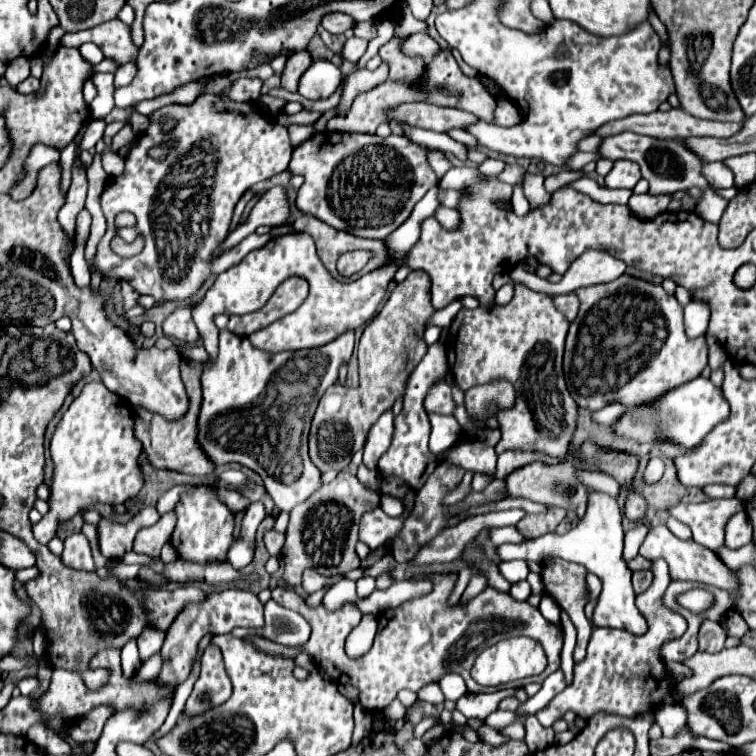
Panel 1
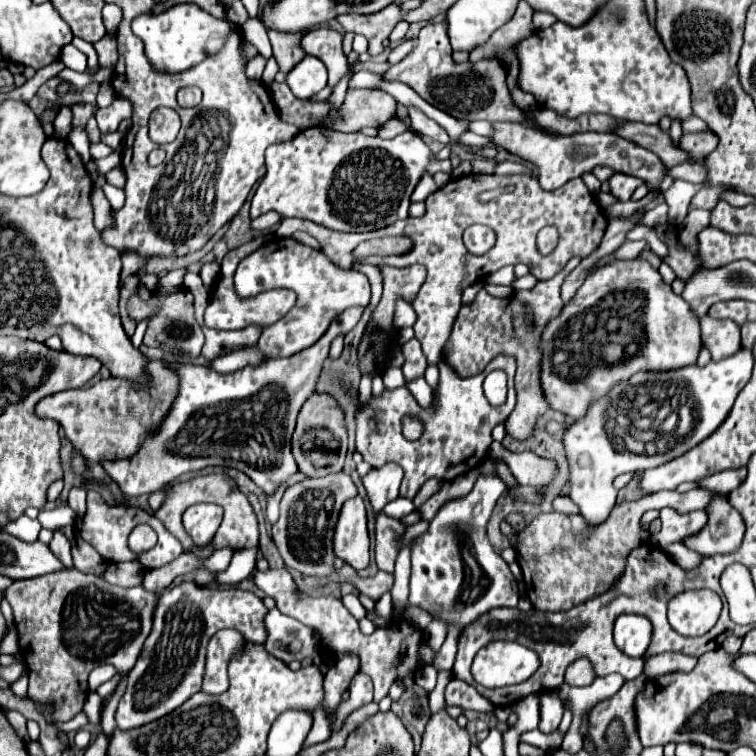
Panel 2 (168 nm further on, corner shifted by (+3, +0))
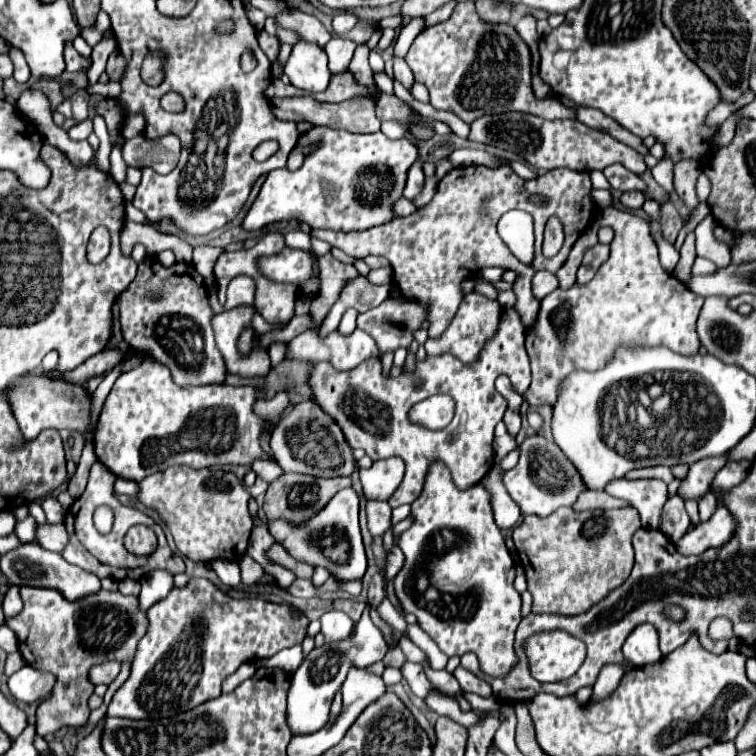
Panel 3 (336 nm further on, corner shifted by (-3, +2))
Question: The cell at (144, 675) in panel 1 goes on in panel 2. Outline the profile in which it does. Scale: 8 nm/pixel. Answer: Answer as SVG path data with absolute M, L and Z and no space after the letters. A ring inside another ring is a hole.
M89 693L83 705L85 715L89 717L89 723L99 729L101 727L101 711L103 711L103 697L99 697L97 693Z

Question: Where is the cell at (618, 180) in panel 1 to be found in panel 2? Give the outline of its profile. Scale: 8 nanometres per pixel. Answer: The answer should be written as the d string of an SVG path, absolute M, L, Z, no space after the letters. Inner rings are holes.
M613 173L609 177L609 187L611 187L611 193L619 199L619 201L629 201L629 197L633 195L633 191L643 185L643 179L637 179L637 177L631 177L631 175L625 175L625 173Z

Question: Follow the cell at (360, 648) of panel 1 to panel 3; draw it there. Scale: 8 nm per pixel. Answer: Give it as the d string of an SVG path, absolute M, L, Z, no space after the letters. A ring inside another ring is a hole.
M369 607L363 611L361 619L357 621L355 633L349 637L335 641L335 643L323 643L321 647L315 647L299 665L299 669L291 675L291 685L287 693L287 723L291 733L315 733L329 721L329 709L335 693L343 685L347 673L351 667L367 669L375 661L381 661L387 653L387 643L381 635L381 631L373 625L369 617Z

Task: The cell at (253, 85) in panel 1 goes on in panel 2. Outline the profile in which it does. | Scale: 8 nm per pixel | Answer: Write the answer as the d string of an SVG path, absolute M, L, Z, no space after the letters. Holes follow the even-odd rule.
M259 55L257 59L253 59L253 63L249 63L249 67L245 69L245 73L247 73L249 79L261 81L261 73L263 73L263 69L265 69L265 59Z

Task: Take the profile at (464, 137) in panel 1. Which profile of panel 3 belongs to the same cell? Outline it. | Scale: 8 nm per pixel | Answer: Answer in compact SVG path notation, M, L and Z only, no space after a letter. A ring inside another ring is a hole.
M393 55L393 71L395 71L397 81L401 81L407 89L413 85L413 73L411 73L411 69L407 67L407 63L401 57Z

